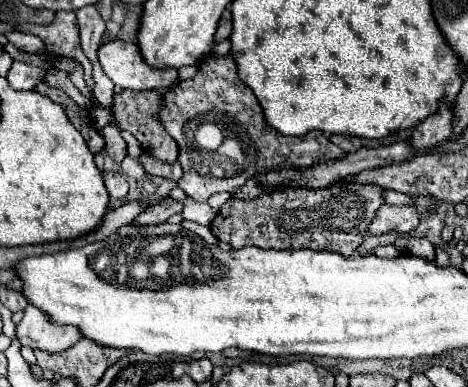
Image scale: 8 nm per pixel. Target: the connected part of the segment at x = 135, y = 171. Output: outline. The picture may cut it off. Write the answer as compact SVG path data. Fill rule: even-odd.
M125 157L123 159L123 163L121 163L121 169L123 169L123 173L127 175L127 177L131 177L131 179L143 179L143 175L145 175L145 171L143 171L143 167L141 167L141 163L139 163L139 159L133 159L133 157Z

